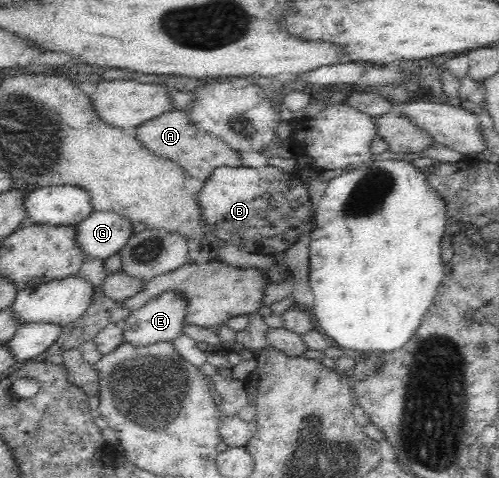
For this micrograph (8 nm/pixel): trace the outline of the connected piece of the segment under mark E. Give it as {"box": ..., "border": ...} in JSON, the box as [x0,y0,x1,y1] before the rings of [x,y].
{"box":[121,292,187,347],"border":[[[167,292],[151,300],[144,308],[130,312],[130,316],[121,322],[123,339],[133,347],[147,347],[161,342],[172,343],[181,335],[181,328],[185,326],[185,310],[187,301],[177,293]]]}

